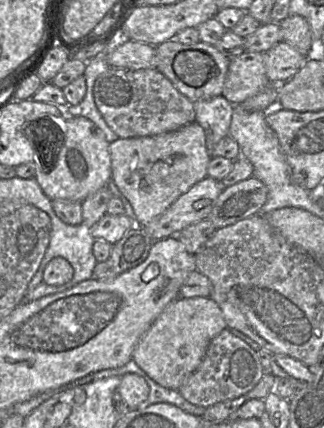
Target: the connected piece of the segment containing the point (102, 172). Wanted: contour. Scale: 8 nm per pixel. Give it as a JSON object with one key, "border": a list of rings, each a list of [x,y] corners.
{"border":[[[74,116],[66,120],[67,134],[65,143],[57,160],[35,156],[35,178],[51,200],[65,199],[82,202],[90,194],[107,186],[111,179],[111,156],[109,142],[102,130],[88,118]]]}

